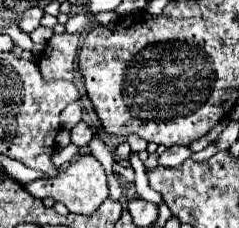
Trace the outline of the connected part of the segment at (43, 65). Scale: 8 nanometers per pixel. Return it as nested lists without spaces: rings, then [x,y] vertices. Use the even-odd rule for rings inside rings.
[[[52,35],[52,39],[46,43],[46,49],[40,55],[38,67],[46,81],[72,81],[74,79],[74,57],[78,51],[78,39],[80,35]]]

